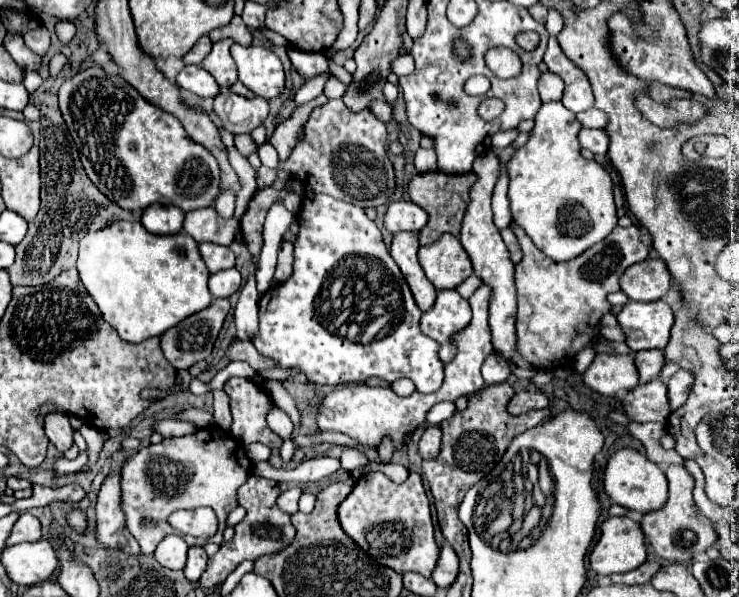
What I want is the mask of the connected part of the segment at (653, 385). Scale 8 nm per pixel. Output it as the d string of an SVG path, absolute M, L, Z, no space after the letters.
M653 379L645 385L637 385L635 389L627 391L627 395L623 397L623 405L625 403L629 407L625 409L627 415L637 423L647 423L647 421L665 423L671 413L667 385L659 379Z

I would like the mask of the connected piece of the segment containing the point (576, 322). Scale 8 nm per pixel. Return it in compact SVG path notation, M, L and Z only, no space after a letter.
M511 221L509 227L523 247L523 261L515 267L519 303L517 347L523 357L537 369L557 369L559 365L573 361L583 347L593 345L593 337L599 337L599 343L593 345L597 353L615 353L599 335L599 321L605 313L609 313L607 295L619 291L619 277L623 271L649 257L649 245L643 241L641 229L637 225L613 229L609 237L579 257L557 263L541 253L515 221Z

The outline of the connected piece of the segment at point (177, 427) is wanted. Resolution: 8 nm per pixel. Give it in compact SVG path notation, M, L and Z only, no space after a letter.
M159 421L155 423L155 431L161 433L163 437L181 437L181 435L189 435L189 433L197 433L199 427L195 427L193 423L187 421Z

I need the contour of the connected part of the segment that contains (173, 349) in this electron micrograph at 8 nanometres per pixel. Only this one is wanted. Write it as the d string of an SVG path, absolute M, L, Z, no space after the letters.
M215 299L207 309L187 317L185 321L177 323L175 327L171 327L169 331L165 331L161 335L161 349L167 357L167 361L175 367L175 369L189 369L191 365L203 361L205 357L209 357L213 343L217 339L217 333L225 321L225 315L229 313L229 299Z

